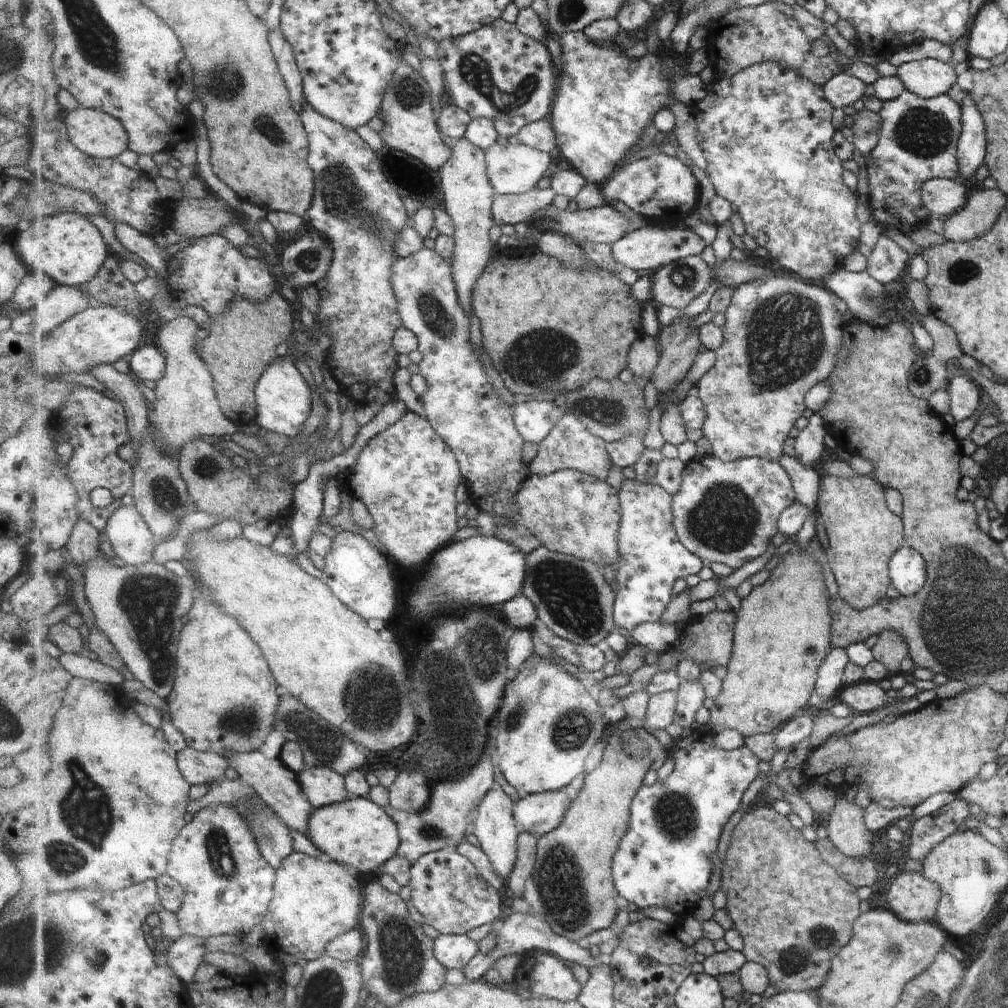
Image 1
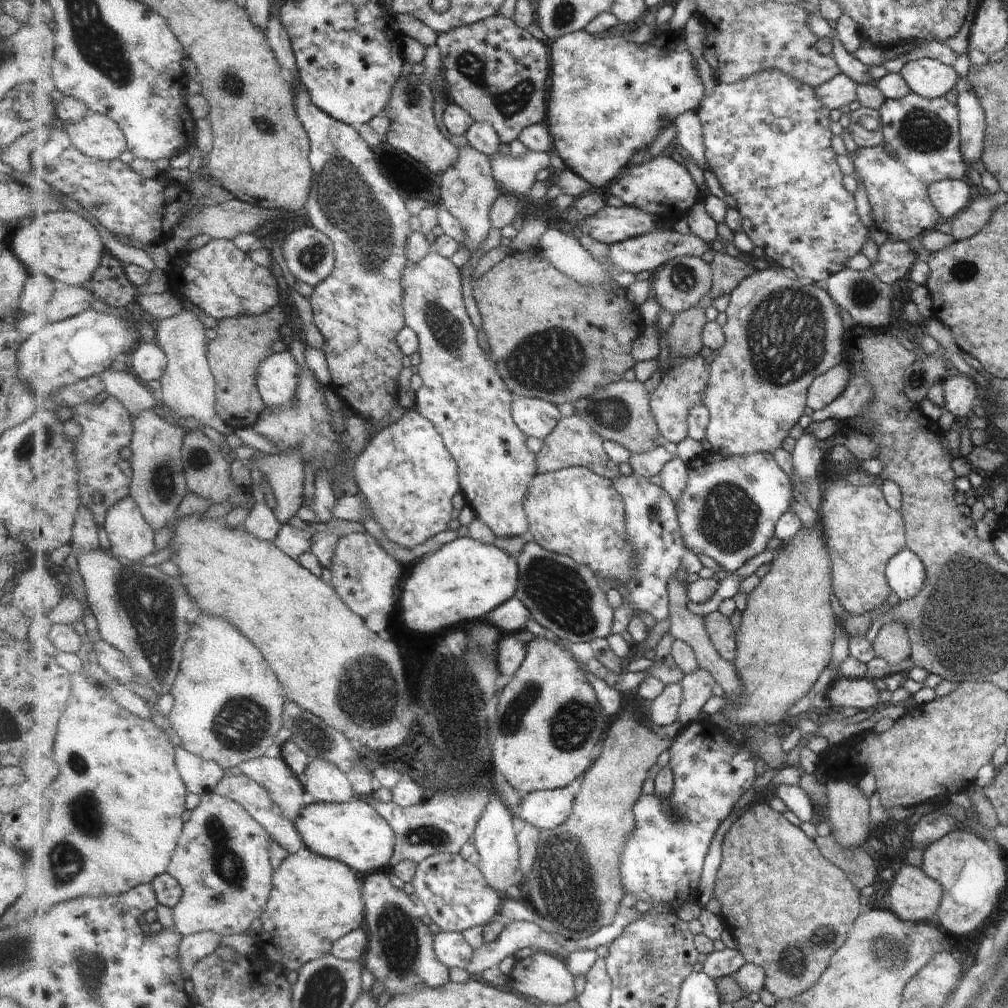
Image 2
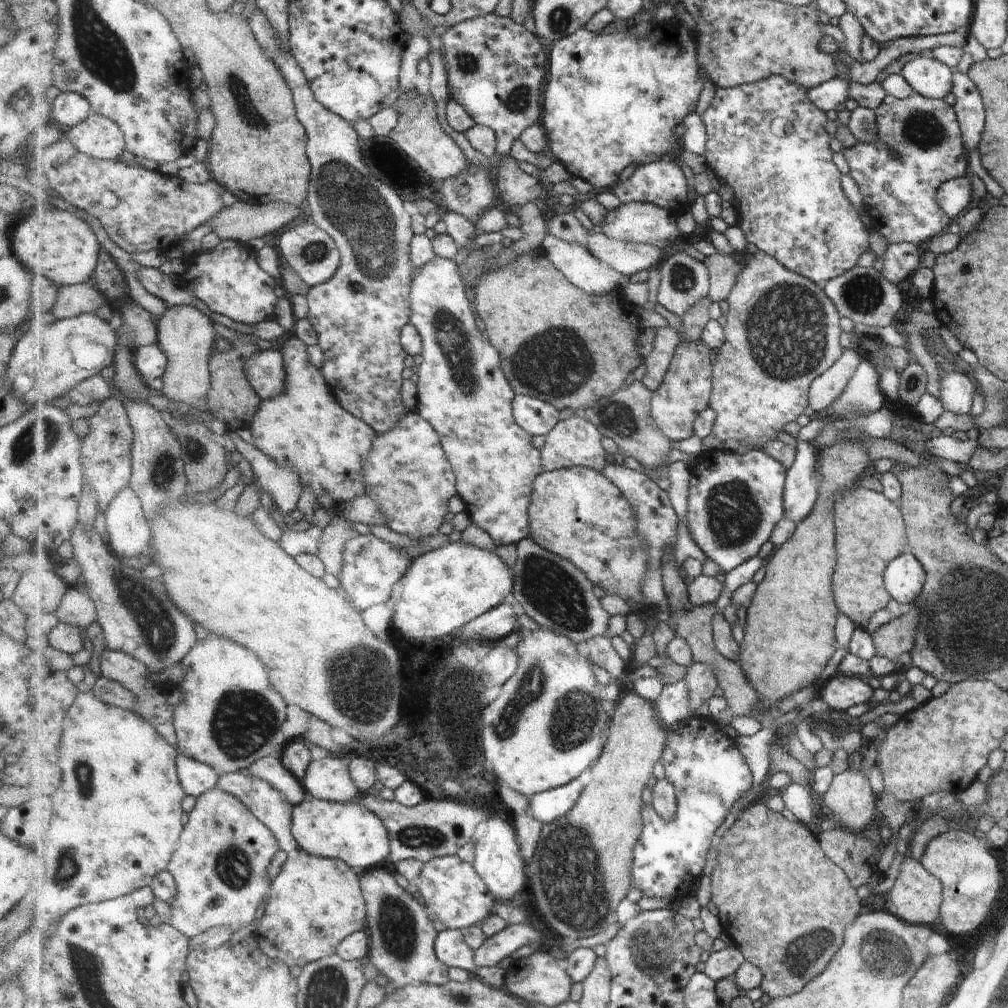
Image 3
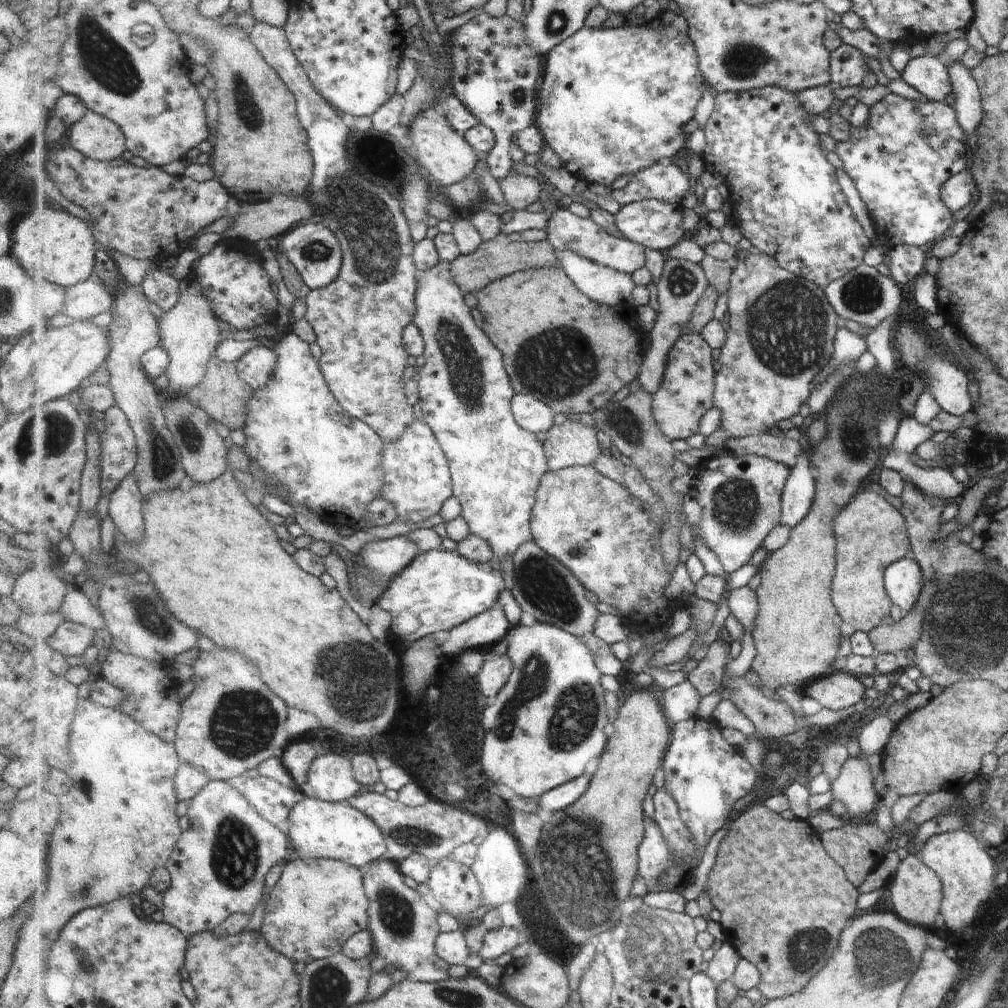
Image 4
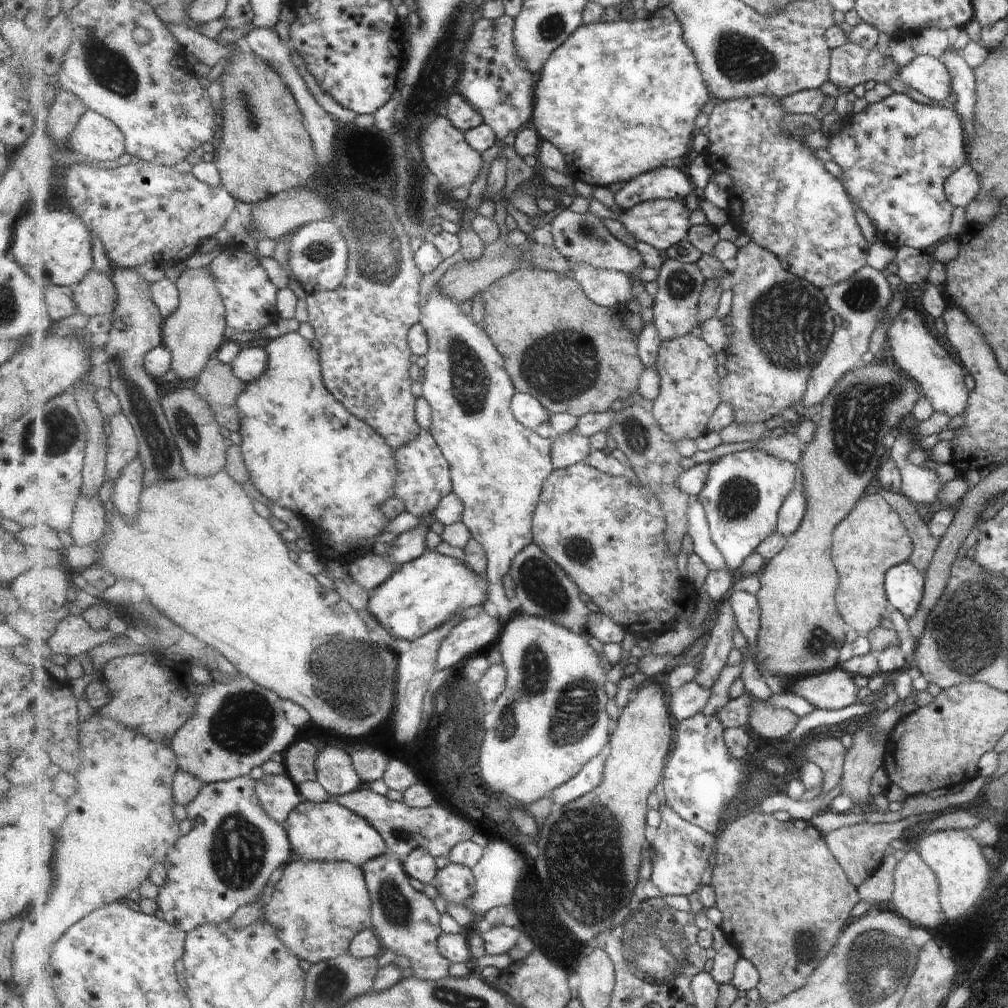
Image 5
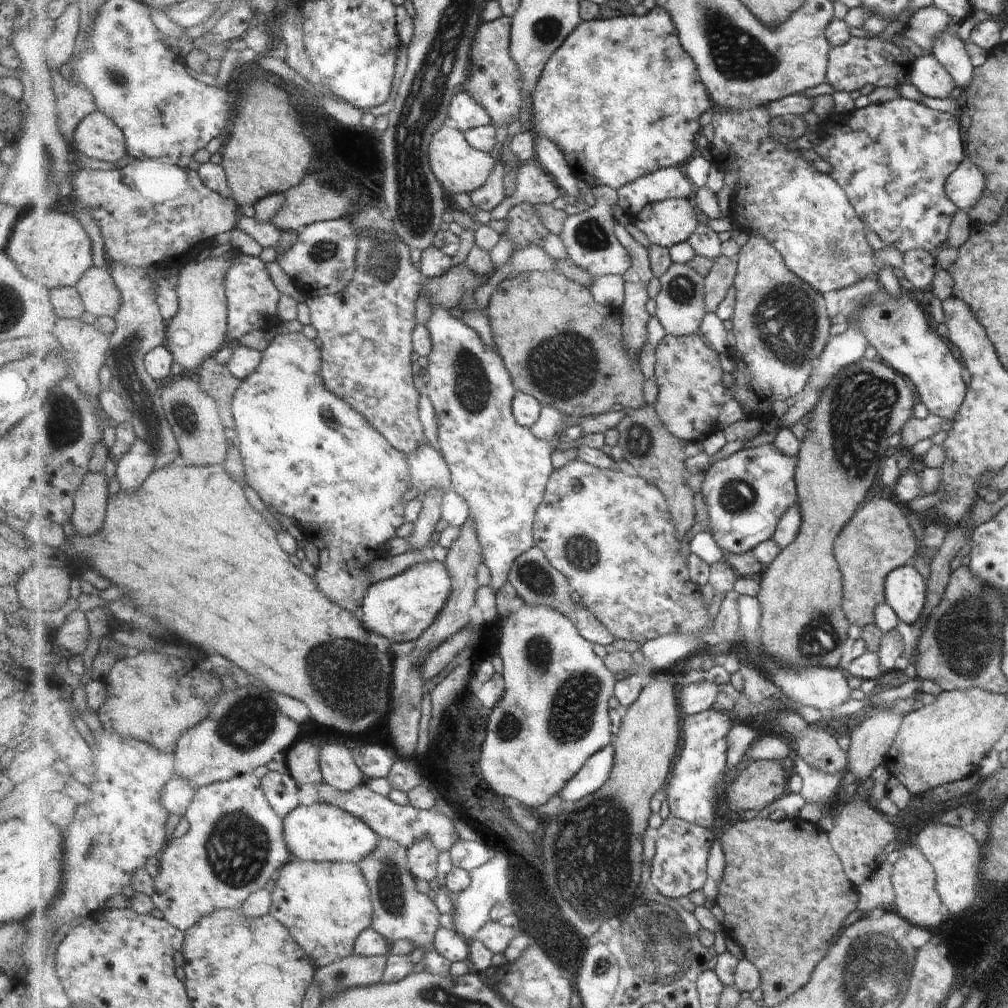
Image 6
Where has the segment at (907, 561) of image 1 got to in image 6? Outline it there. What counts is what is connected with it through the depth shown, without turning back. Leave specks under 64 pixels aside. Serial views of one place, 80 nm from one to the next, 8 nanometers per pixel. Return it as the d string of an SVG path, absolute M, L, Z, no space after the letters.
M908 565L893 569L884 580L885 601L901 622L913 627L925 602L926 585Z

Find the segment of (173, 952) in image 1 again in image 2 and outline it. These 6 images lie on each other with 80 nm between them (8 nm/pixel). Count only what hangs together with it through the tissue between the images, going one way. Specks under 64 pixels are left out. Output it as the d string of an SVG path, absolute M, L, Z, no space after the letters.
M211 931L182 937L178 951L185 978L190 979L190 970L193 970L194 964L199 959L213 954L219 946L222 946L224 938L221 934Z

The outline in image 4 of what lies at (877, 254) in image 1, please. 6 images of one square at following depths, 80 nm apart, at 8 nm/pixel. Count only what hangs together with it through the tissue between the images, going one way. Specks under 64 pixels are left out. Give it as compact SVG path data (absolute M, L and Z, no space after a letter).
M897 245L889 248L887 253L888 270L891 280L898 284L912 281L923 272L924 260L928 255L927 249L911 245Z

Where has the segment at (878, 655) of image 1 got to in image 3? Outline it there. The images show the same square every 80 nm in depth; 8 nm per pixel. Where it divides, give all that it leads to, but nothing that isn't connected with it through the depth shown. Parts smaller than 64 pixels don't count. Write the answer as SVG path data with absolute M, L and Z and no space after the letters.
M916 599L908 608L903 609L899 617L891 619L871 632L875 655L895 663L899 654L905 654L912 649L918 623L917 604Z

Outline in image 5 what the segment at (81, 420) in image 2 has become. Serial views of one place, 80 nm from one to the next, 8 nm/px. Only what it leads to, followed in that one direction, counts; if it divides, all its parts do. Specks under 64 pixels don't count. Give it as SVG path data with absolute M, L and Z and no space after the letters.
M125 413L115 415L110 420L112 434L108 441L107 479L115 483L116 478L130 462L139 456L140 444L136 428Z

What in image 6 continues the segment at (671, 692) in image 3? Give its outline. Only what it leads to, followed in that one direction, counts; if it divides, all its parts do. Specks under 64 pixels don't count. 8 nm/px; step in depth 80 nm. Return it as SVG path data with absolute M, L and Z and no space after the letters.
M699 681L681 687L677 696L685 716L713 709L718 699L719 687L713 681Z

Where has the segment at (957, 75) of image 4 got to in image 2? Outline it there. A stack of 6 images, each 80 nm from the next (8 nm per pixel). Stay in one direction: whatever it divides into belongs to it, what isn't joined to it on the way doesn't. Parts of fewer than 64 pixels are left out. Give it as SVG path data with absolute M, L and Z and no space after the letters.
M957 76L954 82L957 92L959 152L965 165L979 158L983 146L983 112L973 94L969 81Z

